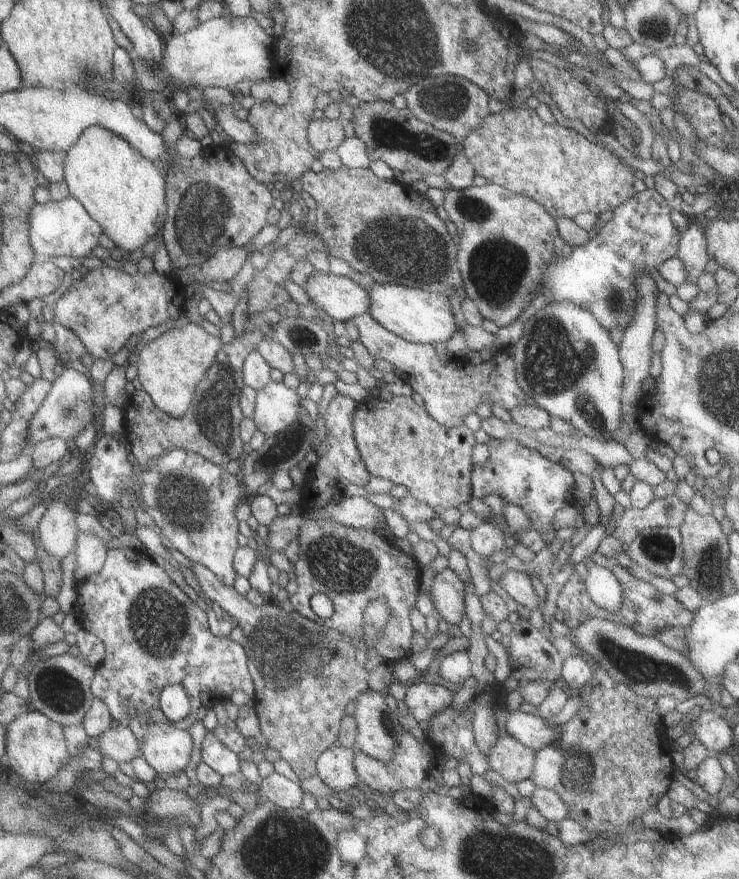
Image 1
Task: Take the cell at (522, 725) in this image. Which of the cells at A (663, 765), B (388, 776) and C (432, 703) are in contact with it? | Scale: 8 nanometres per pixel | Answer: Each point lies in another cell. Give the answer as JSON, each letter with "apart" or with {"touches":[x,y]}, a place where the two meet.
{"A":{"touches":[553,740]},"B":"apart","C":"apart"}

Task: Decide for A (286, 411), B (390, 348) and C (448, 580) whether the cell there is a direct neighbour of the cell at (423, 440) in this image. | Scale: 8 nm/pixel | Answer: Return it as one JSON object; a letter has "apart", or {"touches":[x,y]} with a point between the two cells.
{"A":"apart","B":{"touches":[438,420]},"C":"apart"}

